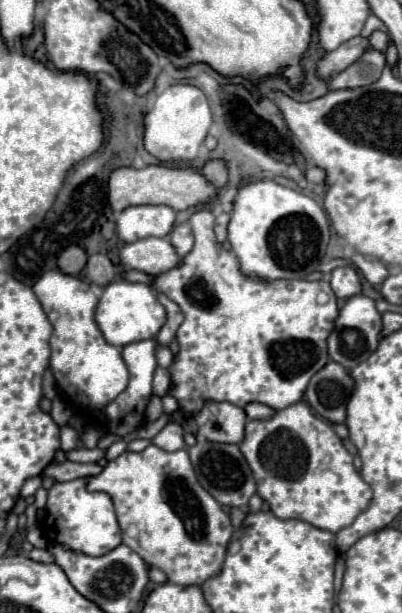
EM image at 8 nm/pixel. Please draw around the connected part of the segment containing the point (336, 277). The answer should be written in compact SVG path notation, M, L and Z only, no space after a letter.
M341 266L331 272L331 288L337 298L351 298L361 292L361 282L351 266Z

